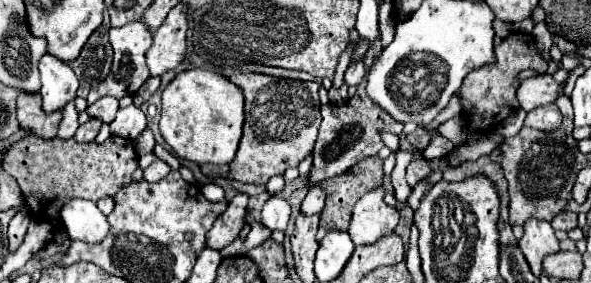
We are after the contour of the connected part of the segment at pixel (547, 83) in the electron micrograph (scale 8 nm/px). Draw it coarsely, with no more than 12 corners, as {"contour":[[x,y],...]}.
{"contour":[[552,75],[524,79],[518,101],[524,111],[552,103],[560,85]]}

